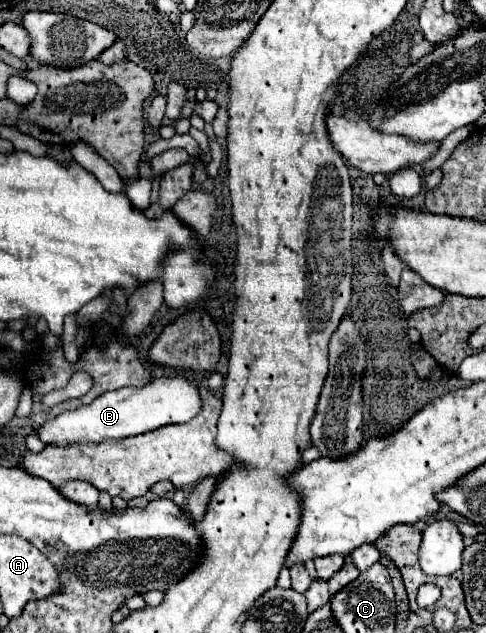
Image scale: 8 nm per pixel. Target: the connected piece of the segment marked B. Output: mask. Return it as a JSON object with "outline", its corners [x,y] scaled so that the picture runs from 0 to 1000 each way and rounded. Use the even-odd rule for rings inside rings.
{"outline":[[[333,594],[305,603],[292,613],[259,610],[247,616],[218,619],[202,626],[189,638],[169,641],[148,651],[128,651],[119,660],[99,664],[74,689],[91,701],[160,701],[160,698],[210,698],[210,695],[243,695],[263,689],[284,689],[292,682],[309,682],[346,670],[374,670],[395,664],[416,648],[416,629],[407,610],[379,594]]]}

